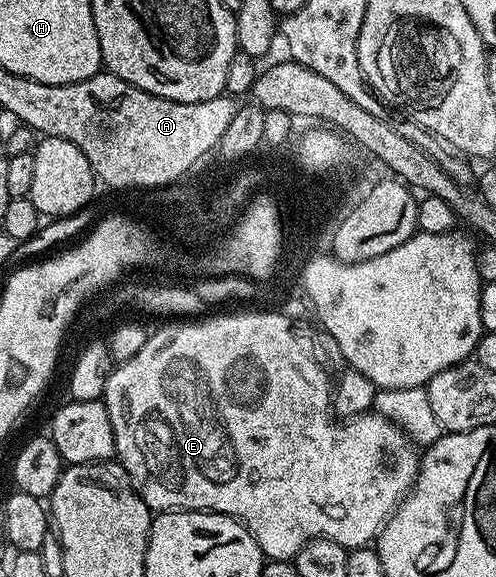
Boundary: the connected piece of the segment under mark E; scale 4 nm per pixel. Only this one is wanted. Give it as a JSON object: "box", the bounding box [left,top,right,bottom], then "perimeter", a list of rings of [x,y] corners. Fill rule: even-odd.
{"box":[103,308,419,560],"perimeter":[[[261,308],[225,312],[229,314],[213,312],[200,320],[166,321],[158,325],[161,327],[157,331],[154,329],[150,333],[147,344],[143,344],[143,348],[139,348],[131,360],[112,367],[103,401],[115,432],[116,461],[129,473],[129,481],[149,505],[150,511],[204,510],[226,514],[249,529],[262,554],[269,560],[296,559],[312,538],[330,538],[346,548],[370,545],[380,535],[381,527],[389,521],[390,514],[397,509],[397,503],[413,488],[419,469],[418,447],[400,426],[379,413],[368,412],[357,417],[346,417],[344,421],[338,420],[331,409],[331,382],[329,386],[324,368],[305,351],[304,344],[297,339],[293,331],[294,323],[284,313],[257,309]]]}

